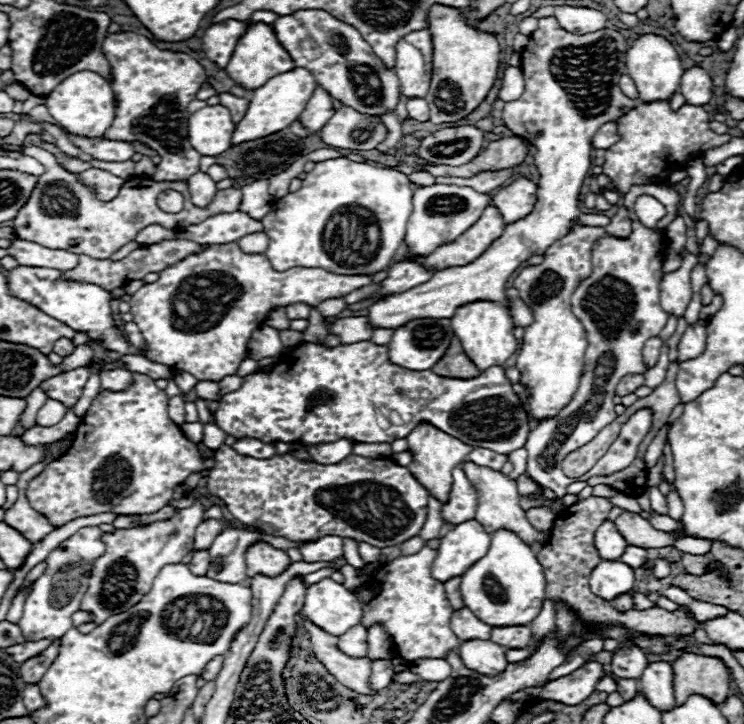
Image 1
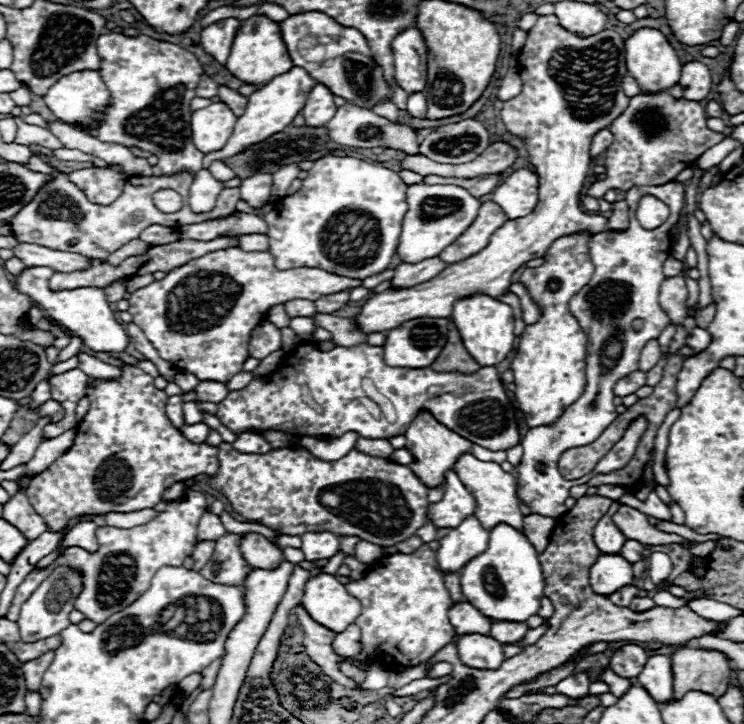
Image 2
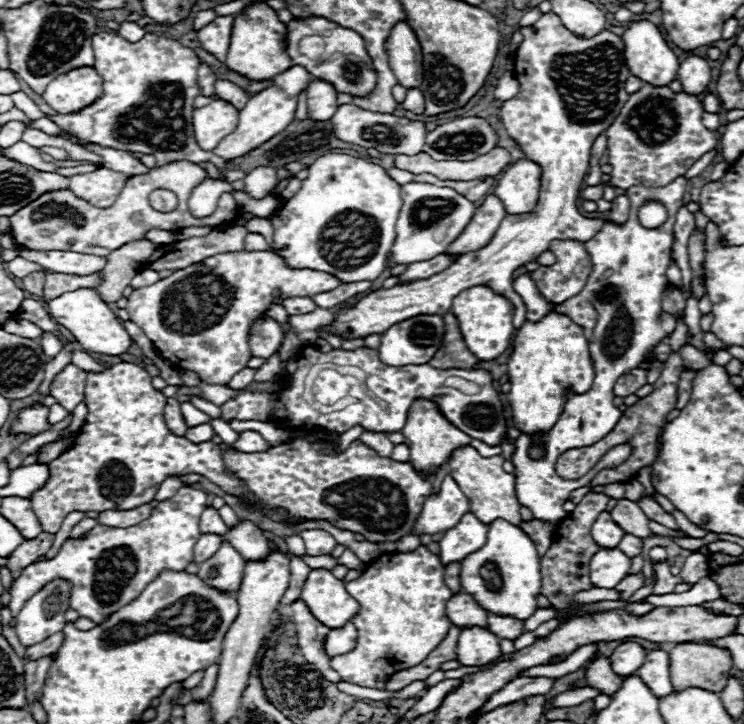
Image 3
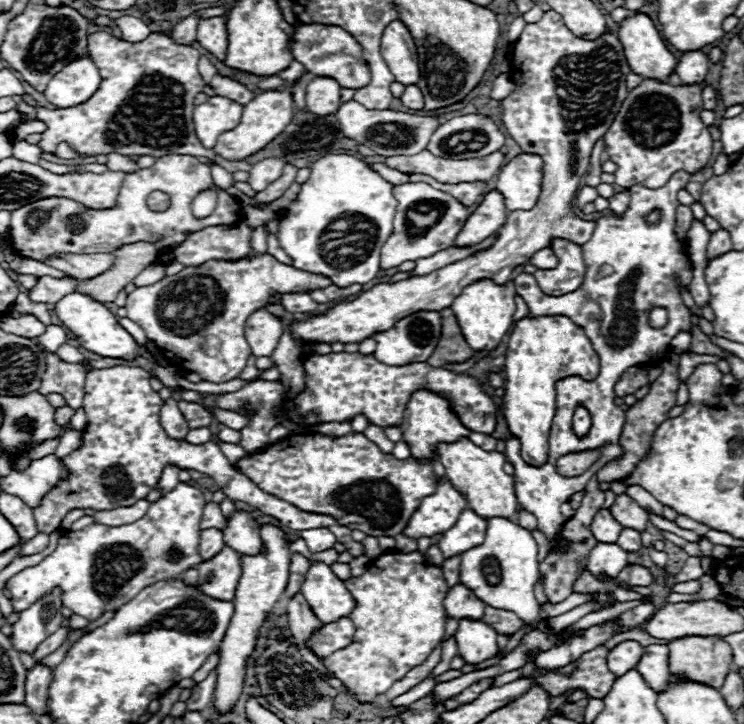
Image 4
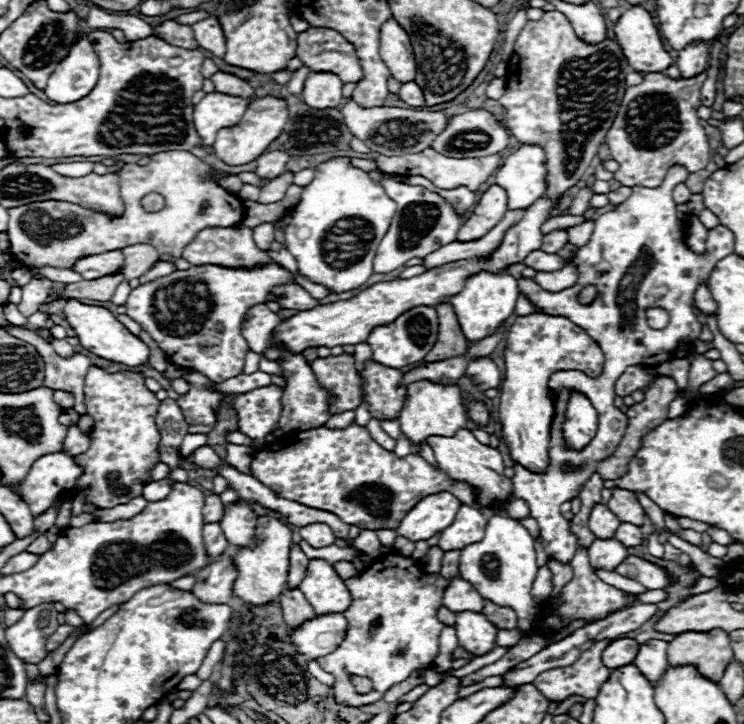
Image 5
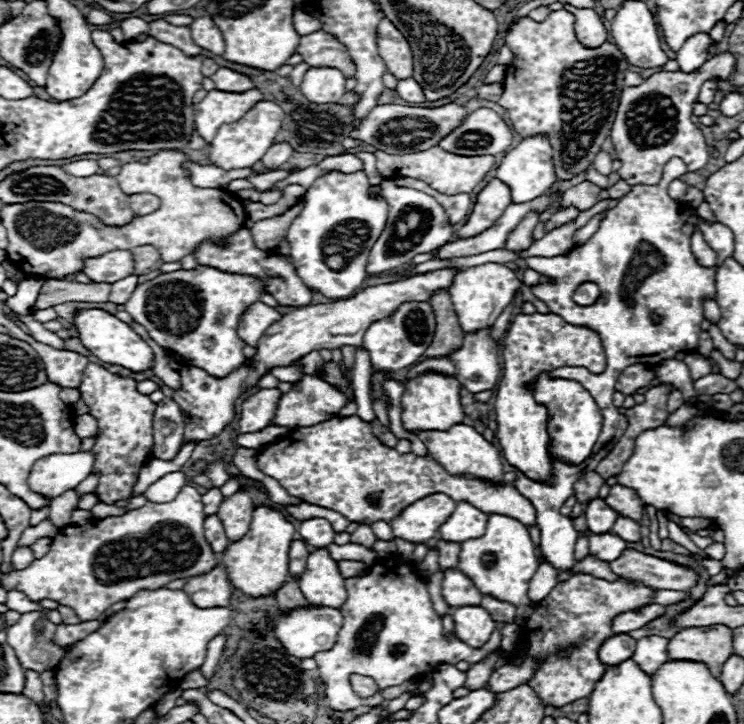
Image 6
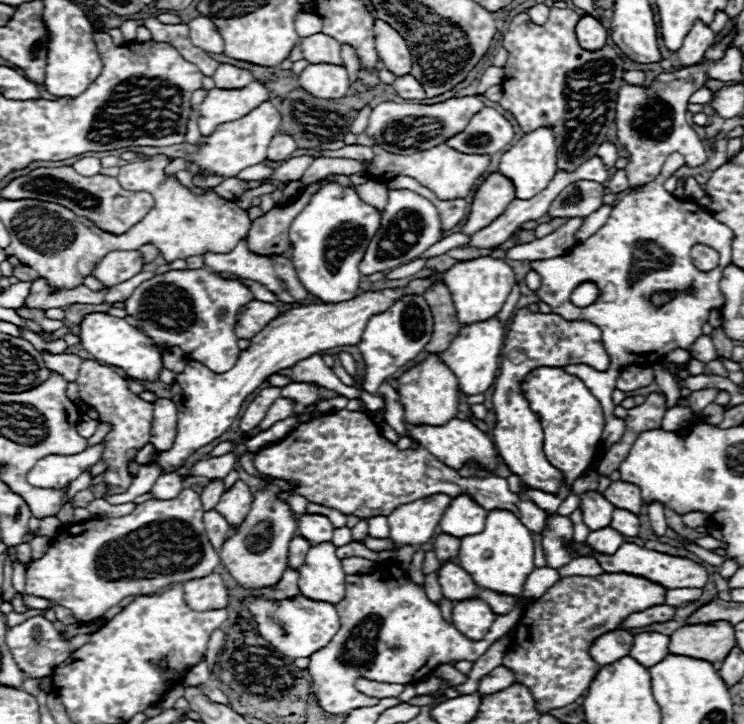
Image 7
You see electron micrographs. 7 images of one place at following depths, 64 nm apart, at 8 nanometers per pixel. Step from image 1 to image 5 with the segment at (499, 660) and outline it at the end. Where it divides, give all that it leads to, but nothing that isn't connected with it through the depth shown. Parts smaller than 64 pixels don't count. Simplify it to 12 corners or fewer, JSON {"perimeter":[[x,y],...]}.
{"perimeter":[[458,612],[458,644],[474,656],[494,648],[498,628],[482,612]]}

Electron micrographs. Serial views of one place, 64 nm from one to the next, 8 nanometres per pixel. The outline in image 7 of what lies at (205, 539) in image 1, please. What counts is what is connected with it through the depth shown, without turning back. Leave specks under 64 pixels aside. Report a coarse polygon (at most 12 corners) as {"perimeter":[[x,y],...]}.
{"perimeter":[[214,478],[204,486],[200,500],[204,510],[220,502],[224,480]]}

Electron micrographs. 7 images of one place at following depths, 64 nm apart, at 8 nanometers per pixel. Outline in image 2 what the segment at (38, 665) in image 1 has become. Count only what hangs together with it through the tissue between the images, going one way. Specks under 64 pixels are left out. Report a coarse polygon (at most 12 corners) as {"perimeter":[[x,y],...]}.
{"perimeter":[[48,652],[22,666],[26,688],[38,692],[46,668],[54,660]]}

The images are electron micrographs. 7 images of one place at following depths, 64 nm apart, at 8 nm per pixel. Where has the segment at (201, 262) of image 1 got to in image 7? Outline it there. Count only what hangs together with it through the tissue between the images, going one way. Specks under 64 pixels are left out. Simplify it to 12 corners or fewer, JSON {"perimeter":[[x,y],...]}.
{"perimeter":[[170,270],[124,310],[160,346],[212,372],[240,354],[236,280]]}

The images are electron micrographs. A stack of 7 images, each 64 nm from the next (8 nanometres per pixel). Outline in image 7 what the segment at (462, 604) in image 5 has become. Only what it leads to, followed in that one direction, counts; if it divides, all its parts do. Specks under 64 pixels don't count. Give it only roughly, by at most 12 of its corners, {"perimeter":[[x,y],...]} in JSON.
{"perimeter":[[456,562],[438,568],[442,594],[452,600],[478,596],[480,586]]}

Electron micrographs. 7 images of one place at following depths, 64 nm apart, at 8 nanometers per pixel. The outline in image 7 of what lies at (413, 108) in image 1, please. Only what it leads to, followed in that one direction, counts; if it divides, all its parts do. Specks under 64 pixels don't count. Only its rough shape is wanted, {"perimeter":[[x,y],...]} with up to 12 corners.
{"perimeter":[[412,74],[398,76],[394,90],[406,100],[426,98]]}

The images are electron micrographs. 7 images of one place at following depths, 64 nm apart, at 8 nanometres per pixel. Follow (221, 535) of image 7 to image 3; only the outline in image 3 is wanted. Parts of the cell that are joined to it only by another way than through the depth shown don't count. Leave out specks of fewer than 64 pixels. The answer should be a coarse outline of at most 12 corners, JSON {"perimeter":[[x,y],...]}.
{"perimeter":[[202,534],[194,548],[194,562],[200,564],[220,548],[222,538]]}

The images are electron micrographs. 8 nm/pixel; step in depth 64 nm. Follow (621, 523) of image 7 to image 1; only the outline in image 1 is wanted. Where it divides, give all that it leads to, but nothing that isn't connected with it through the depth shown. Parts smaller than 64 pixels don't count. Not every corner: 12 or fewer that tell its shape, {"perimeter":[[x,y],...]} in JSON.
{"perimeter":[[628,544],[622,560],[632,568],[644,566],[646,550]]}

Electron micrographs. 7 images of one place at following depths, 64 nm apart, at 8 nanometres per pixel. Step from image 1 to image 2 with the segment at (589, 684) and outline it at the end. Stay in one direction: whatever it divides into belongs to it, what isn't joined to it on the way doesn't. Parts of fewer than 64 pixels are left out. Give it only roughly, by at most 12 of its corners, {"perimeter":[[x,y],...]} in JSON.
{"perimeter":[[572,674],[548,687],[546,694],[562,692],[582,698],[588,692],[590,678]]}

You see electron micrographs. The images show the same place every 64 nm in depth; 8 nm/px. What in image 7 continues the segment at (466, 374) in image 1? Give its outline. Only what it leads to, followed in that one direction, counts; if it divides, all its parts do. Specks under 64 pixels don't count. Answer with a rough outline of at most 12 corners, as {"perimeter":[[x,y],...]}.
{"perimeter":[[432,284],[424,298],[434,316],[426,352],[444,352],[460,330],[450,290]]}

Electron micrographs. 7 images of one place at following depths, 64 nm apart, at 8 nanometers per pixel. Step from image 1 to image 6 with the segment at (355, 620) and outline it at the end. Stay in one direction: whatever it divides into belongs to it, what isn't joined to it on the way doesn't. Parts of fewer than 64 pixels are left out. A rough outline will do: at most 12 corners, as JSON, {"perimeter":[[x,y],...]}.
{"perimeter":[[326,548],[308,556],[298,582],[314,606],[348,598],[338,562]]}

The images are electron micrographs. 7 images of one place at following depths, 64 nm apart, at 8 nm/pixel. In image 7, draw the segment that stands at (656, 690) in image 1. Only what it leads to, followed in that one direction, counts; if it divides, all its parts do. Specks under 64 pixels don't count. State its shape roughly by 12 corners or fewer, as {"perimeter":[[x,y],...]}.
{"perimeter":[[642,632],[632,640],[630,656],[646,668],[668,654],[668,636]]}

